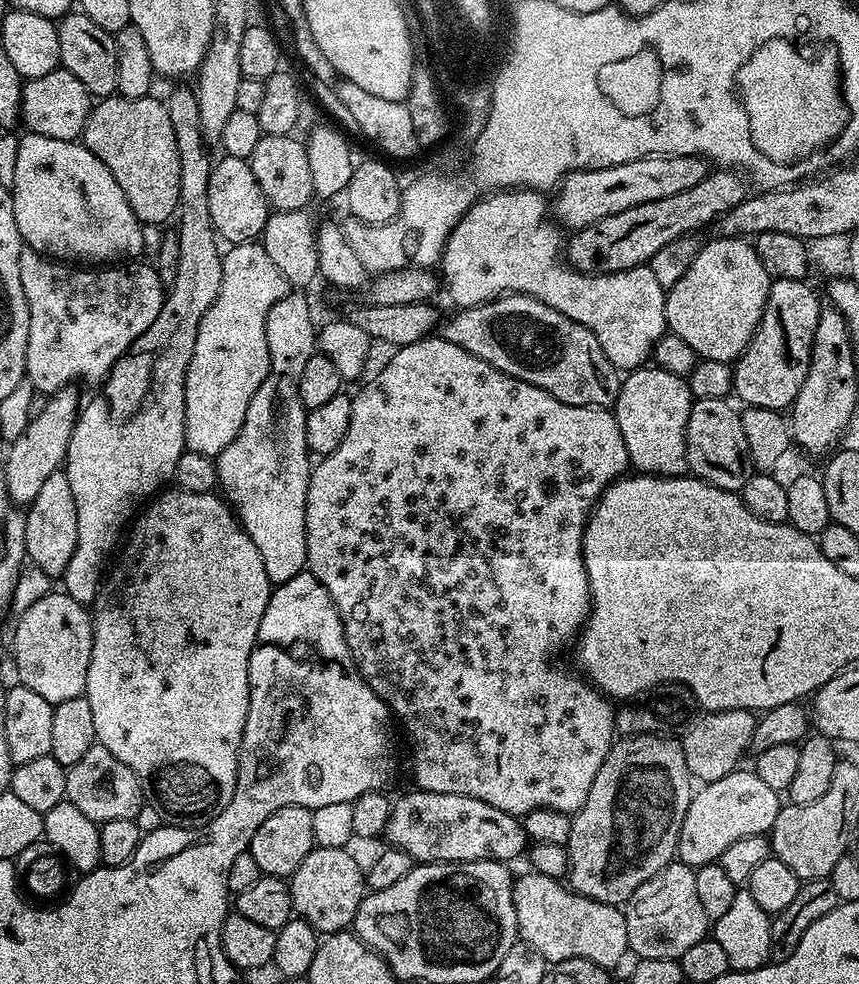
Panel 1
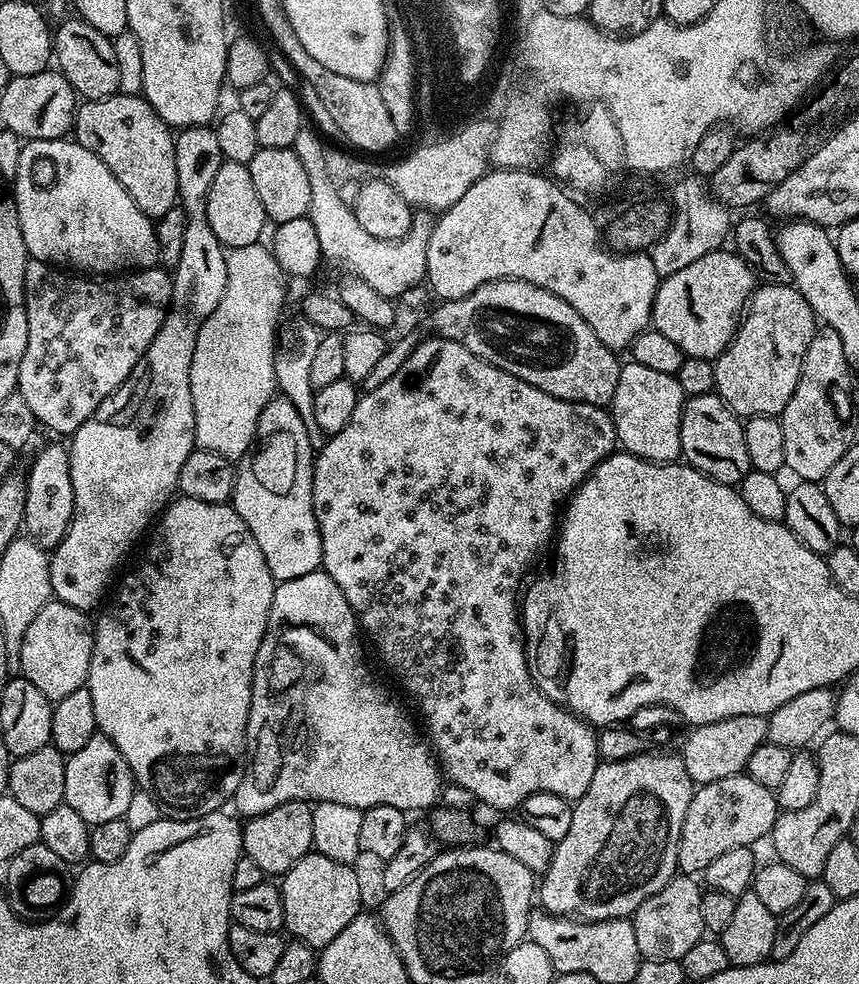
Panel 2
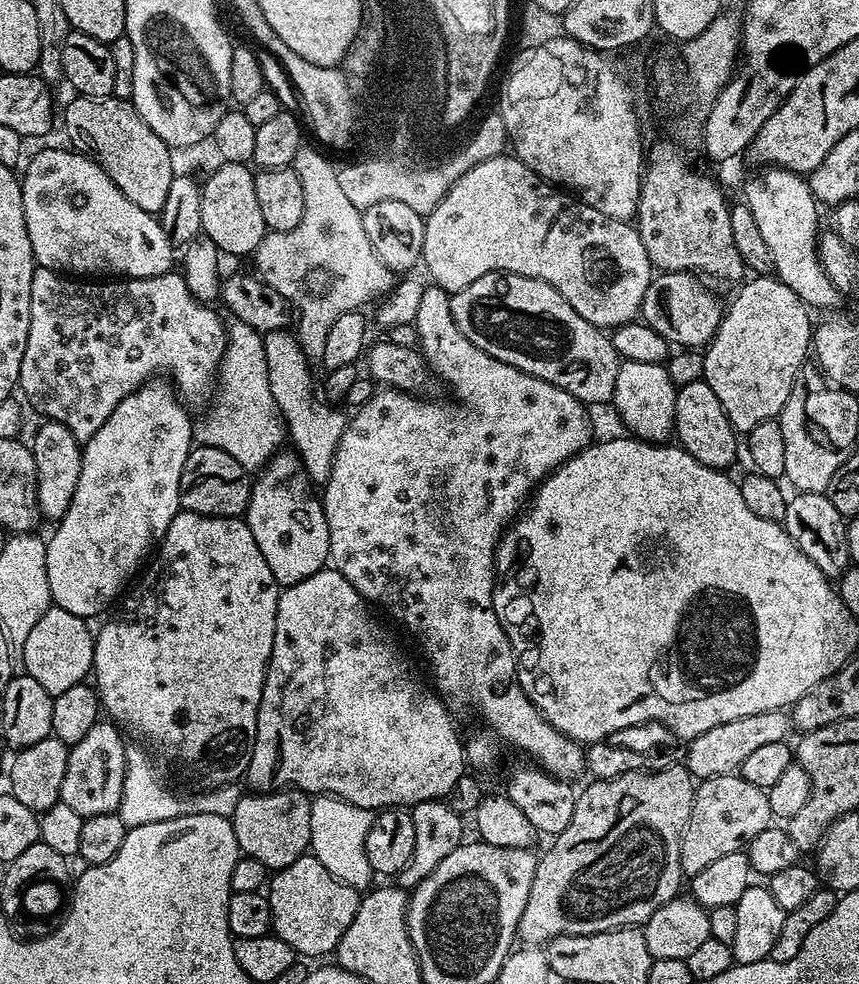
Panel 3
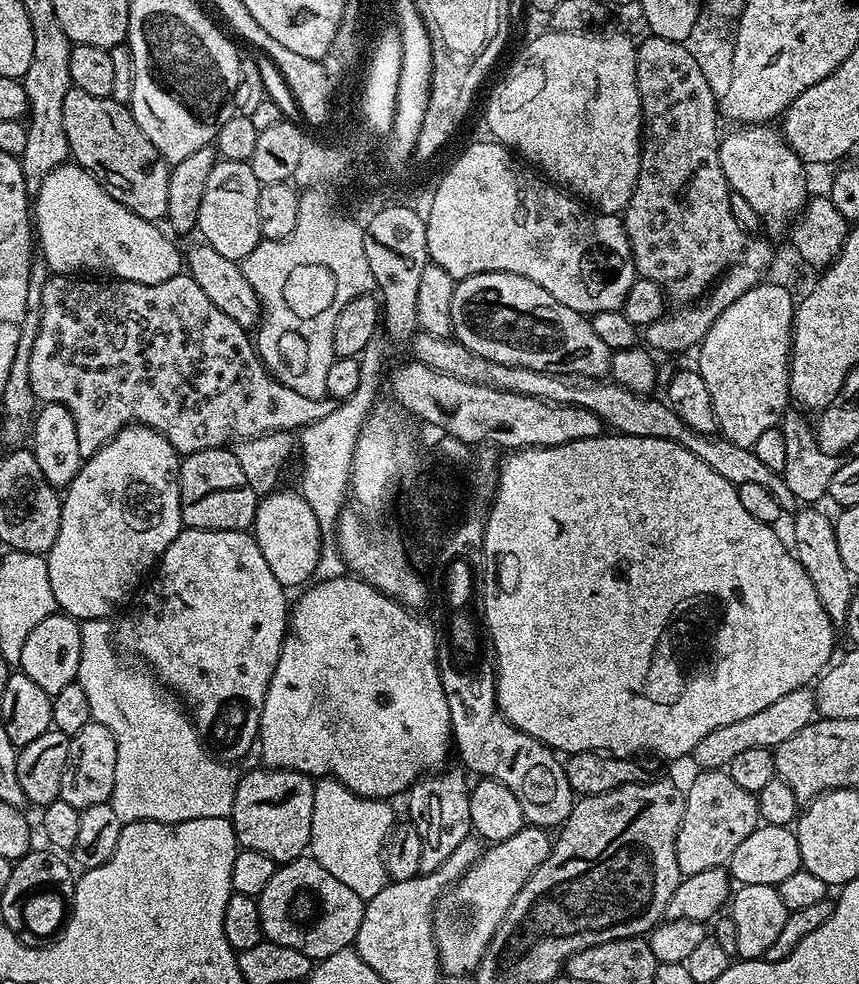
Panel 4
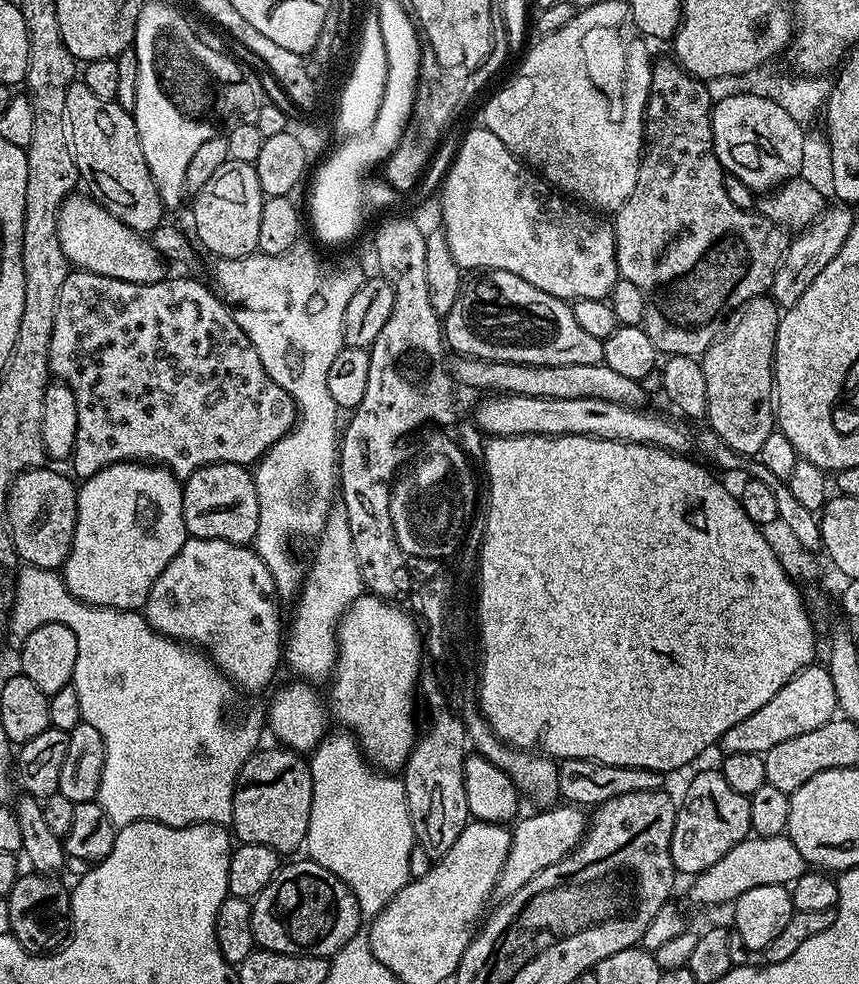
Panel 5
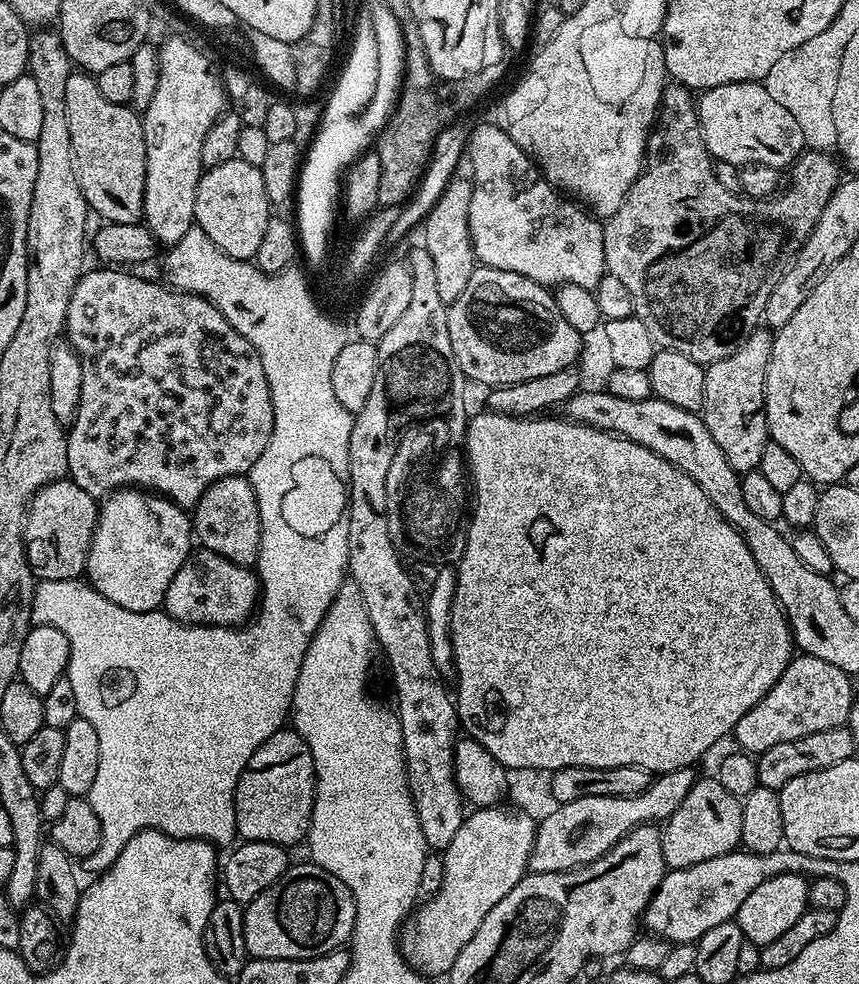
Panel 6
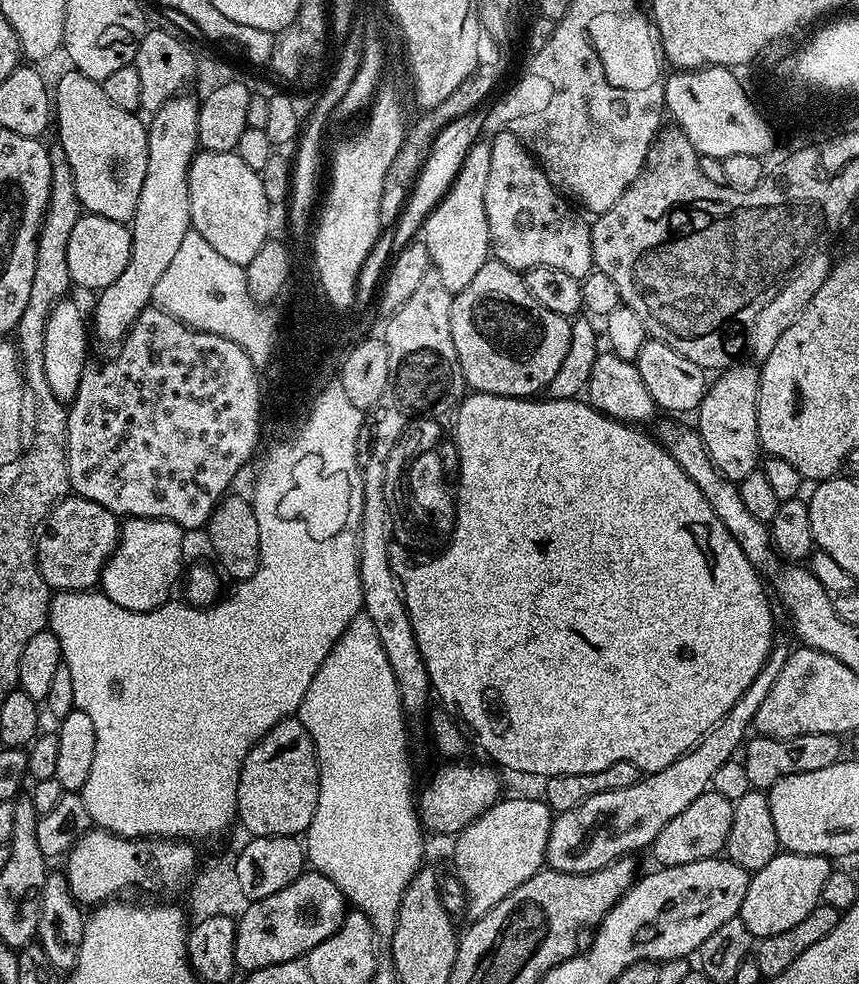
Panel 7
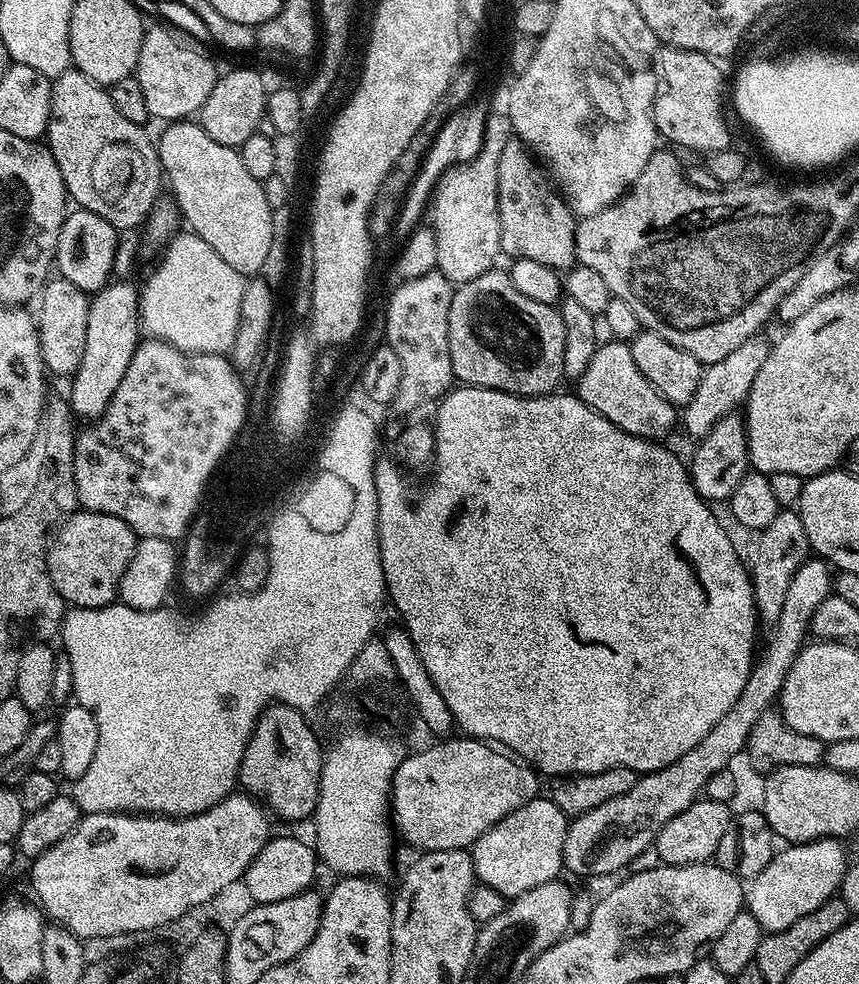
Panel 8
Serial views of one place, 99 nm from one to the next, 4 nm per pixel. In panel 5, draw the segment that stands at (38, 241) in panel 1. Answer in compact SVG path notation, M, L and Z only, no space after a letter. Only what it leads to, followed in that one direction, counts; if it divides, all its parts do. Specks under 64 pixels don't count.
M73 194L65 200L58 214L58 242L62 242L62 250L66 254L69 265L85 272L93 272L106 278L118 278L122 282L134 282L135 284L153 284L165 279L166 260L141 233L135 232L130 226L126 226L114 214L110 214L102 205L87 195Z

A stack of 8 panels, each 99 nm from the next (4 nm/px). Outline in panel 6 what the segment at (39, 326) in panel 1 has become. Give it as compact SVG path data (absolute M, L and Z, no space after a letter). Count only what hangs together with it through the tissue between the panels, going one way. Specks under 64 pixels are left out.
M112 266L96 267L98 268L93 272L85 271L74 286L74 294L70 294L70 306L64 323L67 343L71 344L78 354L78 362L82 362L82 398L76 408L76 417L66 432L68 476L75 484L82 486L86 494L97 498L107 497L122 488L139 488L173 500L179 508L191 509L214 482L227 476L251 473L254 462L258 462L258 454L262 454L262 450L266 450L266 442L270 442L270 434L274 430L274 410L262 362L254 346L250 346L246 337L238 334L238 330L230 326L230 322L226 322L224 315L205 296L175 291L163 283L155 284L152 280L131 276L128 273L131 271L128 270L117 270Z

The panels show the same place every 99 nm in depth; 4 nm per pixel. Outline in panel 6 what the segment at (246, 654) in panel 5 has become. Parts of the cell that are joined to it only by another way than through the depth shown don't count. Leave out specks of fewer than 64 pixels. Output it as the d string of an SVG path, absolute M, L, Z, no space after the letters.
M196 550L174 574L162 608L183 624L240 626L257 611L260 582L251 567L235 564L213 552Z

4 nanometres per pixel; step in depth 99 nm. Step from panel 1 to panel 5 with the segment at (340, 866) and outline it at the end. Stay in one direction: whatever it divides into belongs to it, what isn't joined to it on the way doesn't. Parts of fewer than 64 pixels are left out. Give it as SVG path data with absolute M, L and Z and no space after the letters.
M311 858L296 860L293 864L285 863L275 878L251 901L252 939L259 947L291 956L335 956L346 942L350 942L361 931L362 913L352 891L330 870L318 866Z

